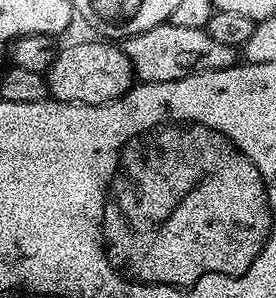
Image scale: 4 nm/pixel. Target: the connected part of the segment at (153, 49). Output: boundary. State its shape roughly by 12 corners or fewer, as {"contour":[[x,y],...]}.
{"contour":[[171,23],[124,38],[141,82],[225,69],[238,51]]}

